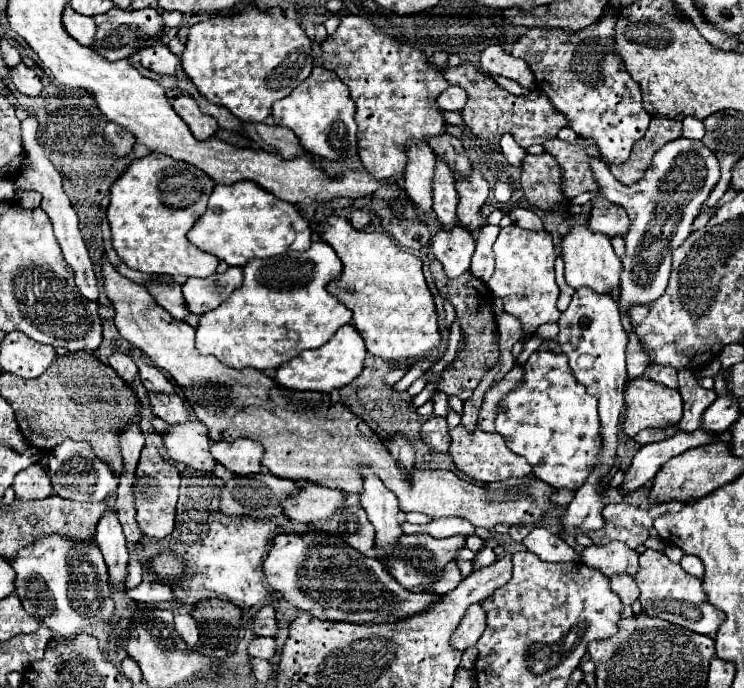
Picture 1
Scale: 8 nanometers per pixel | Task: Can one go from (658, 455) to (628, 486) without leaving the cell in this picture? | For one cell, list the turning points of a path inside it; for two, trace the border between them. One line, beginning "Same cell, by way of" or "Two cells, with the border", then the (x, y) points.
Same cell, by way of (641, 474)

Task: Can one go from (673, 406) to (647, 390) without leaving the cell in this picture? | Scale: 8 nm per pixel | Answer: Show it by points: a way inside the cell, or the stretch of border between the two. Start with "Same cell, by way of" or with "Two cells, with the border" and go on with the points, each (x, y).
Same cell, by way of (660, 395)

